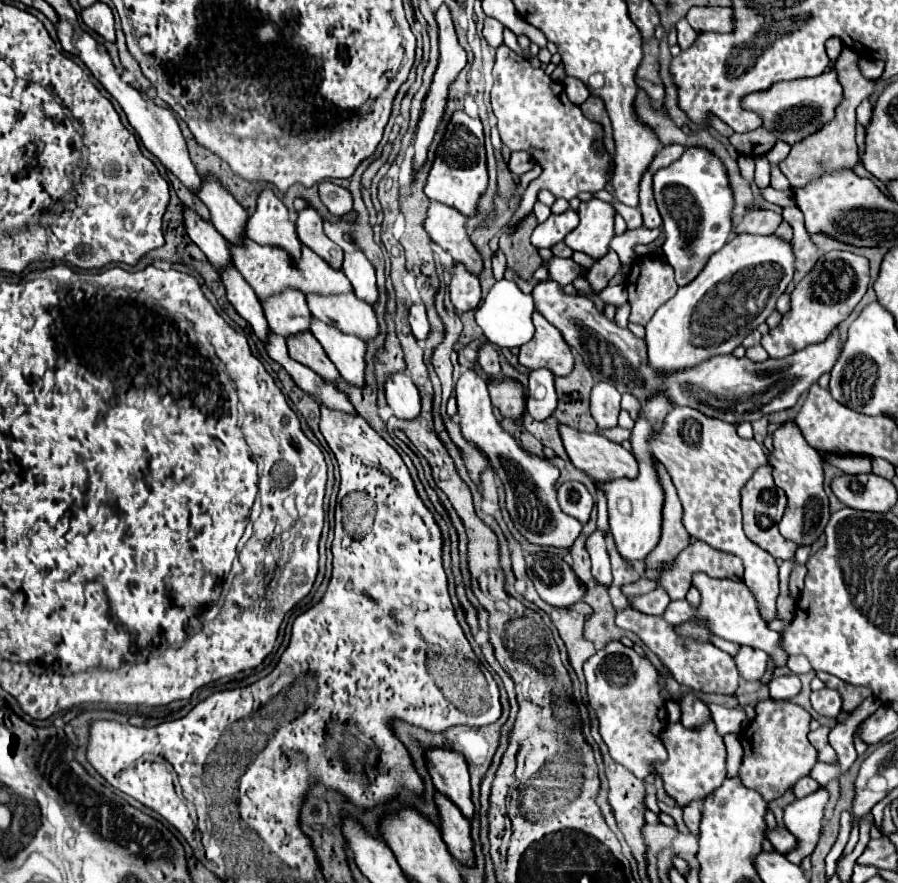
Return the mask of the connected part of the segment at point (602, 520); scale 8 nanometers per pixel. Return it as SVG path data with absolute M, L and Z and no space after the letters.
M597 489L596 493L598 498L597 528L601 529L605 534L607 534L609 533L607 499L600 489Z

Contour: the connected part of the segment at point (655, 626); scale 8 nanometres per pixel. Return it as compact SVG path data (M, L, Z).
M627 607L617 615L617 625L637 633L643 643L663 661L663 665L671 671L671 675L681 683L687 685L695 691L703 693L721 693L721 695L733 695L737 685L739 685L739 673L733 663L733 657L723 653L711 643L701 643L701 641L683 641L683 637L675 635L673 627L663 619L663 617L649 617L641 615L639 611Z

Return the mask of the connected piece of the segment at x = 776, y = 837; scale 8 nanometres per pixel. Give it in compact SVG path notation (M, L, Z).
M777 827L777 829L767 829L767 839L773 843L773 847L779 851L779 853L783 853L783 855L787 855L791 849L795 849L795 845L797 845L797 841L795 841L795 837L787 831L787 829L781 829L781 827Z

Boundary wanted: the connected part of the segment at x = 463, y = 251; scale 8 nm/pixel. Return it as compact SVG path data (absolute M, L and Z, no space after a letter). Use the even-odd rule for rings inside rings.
M431 201L425 229L441 249L445 249L457 263L463 263L473 275L479 275L483 271L481 253L471 243L465 227L465 217L461 213L447 205Z

